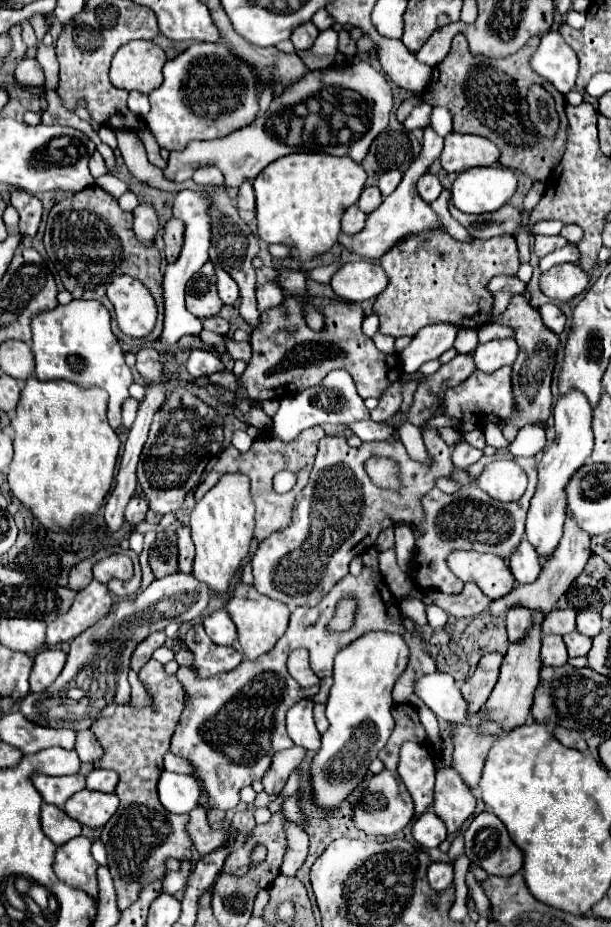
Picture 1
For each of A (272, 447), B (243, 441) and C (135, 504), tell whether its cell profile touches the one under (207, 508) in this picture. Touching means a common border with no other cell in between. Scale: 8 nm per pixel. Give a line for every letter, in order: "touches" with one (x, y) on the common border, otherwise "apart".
A: touches (250, 493)
B: apart
C: apart

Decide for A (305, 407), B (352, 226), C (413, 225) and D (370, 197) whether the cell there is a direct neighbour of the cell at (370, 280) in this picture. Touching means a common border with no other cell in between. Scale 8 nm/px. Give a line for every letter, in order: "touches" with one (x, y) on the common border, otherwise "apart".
A: apart
B: apart
C: touches (366, 258)
D: apart

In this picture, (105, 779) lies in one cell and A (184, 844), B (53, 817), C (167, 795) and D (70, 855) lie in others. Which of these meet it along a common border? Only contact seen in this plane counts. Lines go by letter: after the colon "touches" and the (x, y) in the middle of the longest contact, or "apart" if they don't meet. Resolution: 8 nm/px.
A: touches (114, 771)
B: apart
C: apart
D: apart

